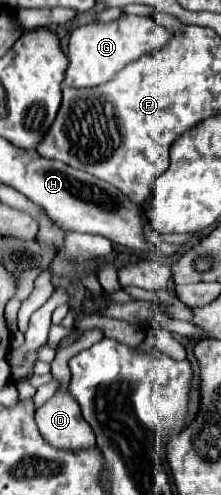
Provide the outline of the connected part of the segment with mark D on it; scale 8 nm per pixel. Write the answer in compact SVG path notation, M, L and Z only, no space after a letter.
M59 389L35 413L43 437L63 449L85 449L95 445L95 435L81 415L79 403L69 389Z

